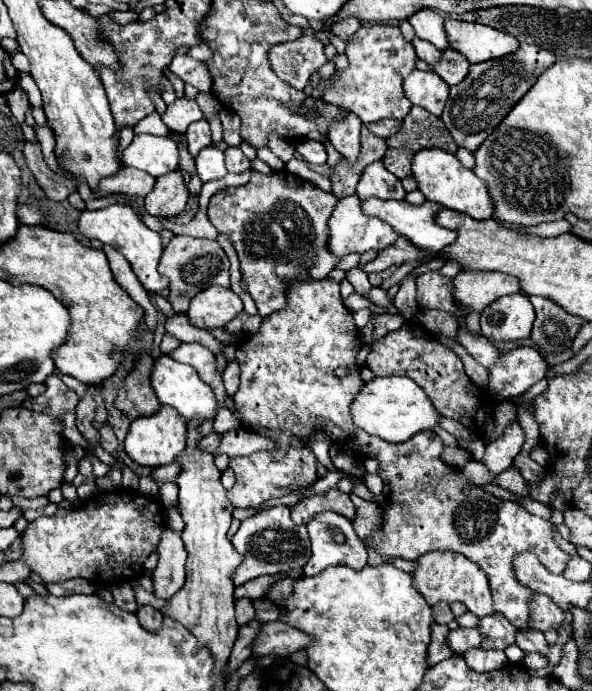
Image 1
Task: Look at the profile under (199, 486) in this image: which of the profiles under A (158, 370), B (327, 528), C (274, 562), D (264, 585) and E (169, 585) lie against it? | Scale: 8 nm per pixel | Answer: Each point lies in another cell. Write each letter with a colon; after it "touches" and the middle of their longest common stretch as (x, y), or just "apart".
A: touches (194, 419)
B: apart
C: touches (239, 563)
D: touches (233, 593)
E: touches (184, 566)

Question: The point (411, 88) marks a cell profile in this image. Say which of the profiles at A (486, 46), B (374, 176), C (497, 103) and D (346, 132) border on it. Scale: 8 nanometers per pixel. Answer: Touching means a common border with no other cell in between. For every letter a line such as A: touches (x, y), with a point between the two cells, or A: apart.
A: apart
B: apart
C: touches (446, 101)
D: apart

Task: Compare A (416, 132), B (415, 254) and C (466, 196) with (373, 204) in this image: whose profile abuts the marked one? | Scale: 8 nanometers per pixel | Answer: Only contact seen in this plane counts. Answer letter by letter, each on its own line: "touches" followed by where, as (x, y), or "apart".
A: apart
B: touches (415, 244)
C: touches (434, 202)

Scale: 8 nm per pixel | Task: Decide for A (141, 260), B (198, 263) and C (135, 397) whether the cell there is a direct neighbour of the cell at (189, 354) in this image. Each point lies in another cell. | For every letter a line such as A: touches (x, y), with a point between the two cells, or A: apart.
A: apart
B: apart
C: apart

